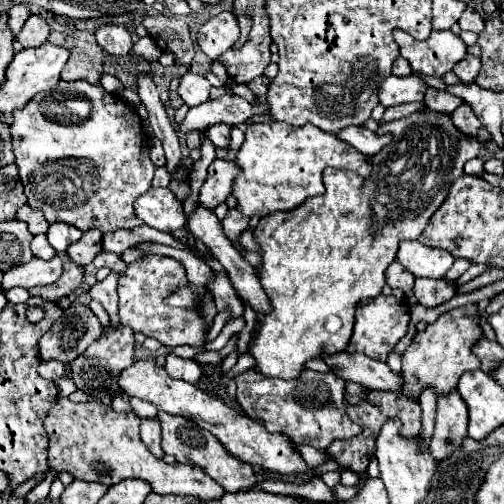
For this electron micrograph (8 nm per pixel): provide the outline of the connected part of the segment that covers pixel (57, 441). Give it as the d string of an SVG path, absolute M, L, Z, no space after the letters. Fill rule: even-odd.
M58 398L56 406L48 412L44 426L50 434L48 464L56 472L66 470L76 478L104 482L106 486L112 486L122 478L140 478L148 482L152 492L160 496L194 496L204 502L220 500L226 494L226 490L208 478L204 470L178 462L166 464L164 460L148 454L148 448L140 442L140 418L134 412L114 412L104 404L76 404L68 398Z

